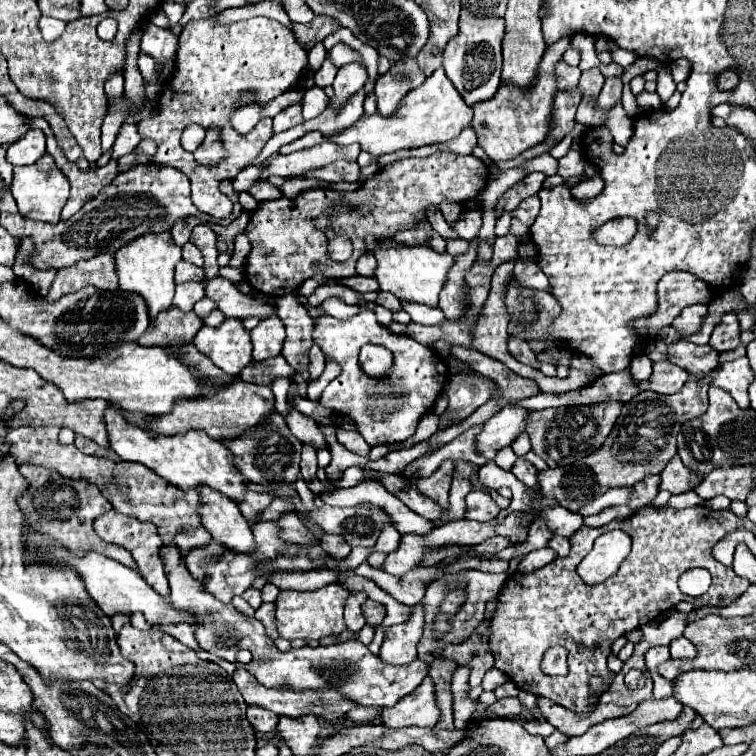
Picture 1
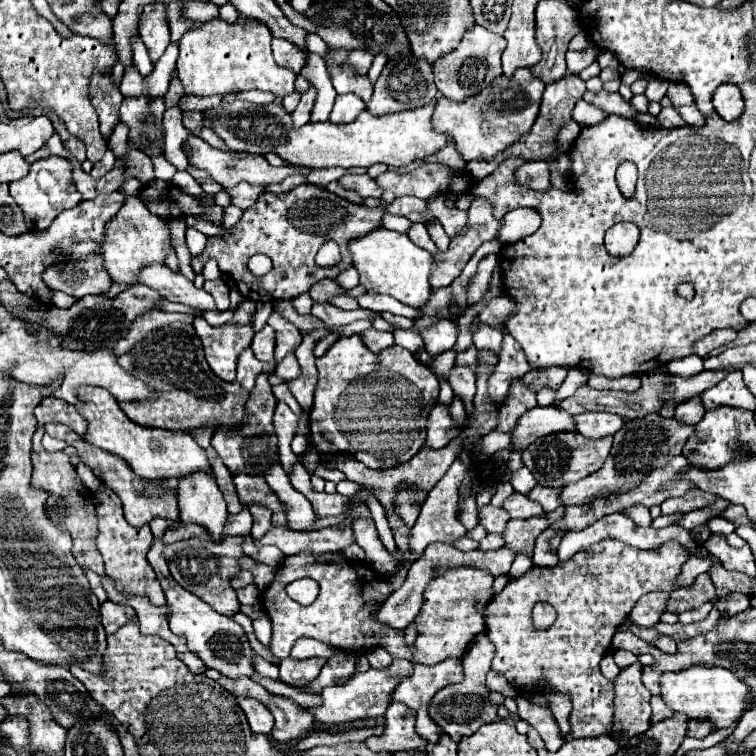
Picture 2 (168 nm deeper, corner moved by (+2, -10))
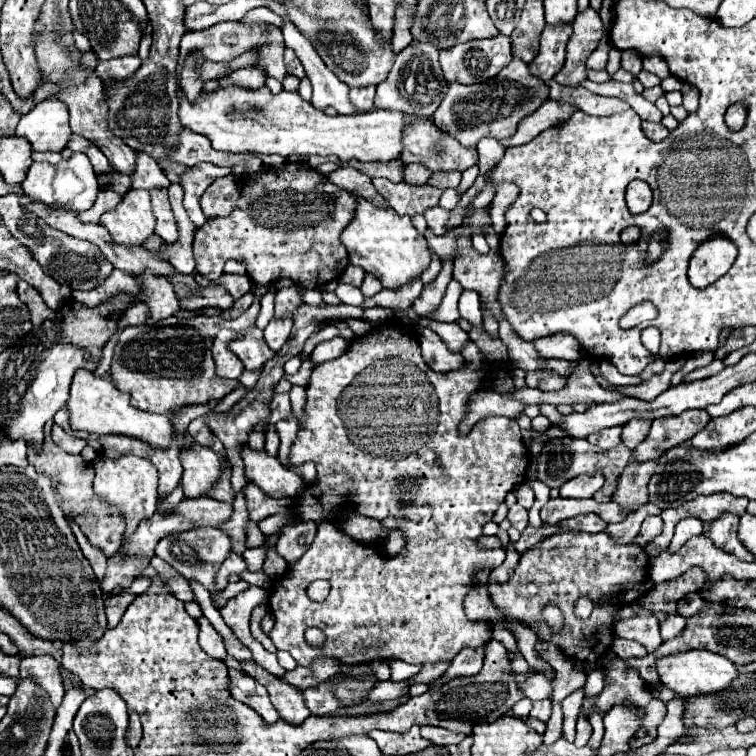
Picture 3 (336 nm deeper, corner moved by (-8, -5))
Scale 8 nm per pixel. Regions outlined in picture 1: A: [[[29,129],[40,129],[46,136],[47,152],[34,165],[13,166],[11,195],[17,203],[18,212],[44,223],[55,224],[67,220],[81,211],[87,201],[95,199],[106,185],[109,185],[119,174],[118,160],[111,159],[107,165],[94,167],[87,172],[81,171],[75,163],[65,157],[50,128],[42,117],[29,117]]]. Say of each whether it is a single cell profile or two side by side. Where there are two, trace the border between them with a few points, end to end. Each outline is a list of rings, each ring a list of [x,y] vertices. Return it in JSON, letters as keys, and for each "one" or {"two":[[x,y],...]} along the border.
{"A":{"two":[[47,151],[70,188],[67,200],[60,211],[61,219]]}}

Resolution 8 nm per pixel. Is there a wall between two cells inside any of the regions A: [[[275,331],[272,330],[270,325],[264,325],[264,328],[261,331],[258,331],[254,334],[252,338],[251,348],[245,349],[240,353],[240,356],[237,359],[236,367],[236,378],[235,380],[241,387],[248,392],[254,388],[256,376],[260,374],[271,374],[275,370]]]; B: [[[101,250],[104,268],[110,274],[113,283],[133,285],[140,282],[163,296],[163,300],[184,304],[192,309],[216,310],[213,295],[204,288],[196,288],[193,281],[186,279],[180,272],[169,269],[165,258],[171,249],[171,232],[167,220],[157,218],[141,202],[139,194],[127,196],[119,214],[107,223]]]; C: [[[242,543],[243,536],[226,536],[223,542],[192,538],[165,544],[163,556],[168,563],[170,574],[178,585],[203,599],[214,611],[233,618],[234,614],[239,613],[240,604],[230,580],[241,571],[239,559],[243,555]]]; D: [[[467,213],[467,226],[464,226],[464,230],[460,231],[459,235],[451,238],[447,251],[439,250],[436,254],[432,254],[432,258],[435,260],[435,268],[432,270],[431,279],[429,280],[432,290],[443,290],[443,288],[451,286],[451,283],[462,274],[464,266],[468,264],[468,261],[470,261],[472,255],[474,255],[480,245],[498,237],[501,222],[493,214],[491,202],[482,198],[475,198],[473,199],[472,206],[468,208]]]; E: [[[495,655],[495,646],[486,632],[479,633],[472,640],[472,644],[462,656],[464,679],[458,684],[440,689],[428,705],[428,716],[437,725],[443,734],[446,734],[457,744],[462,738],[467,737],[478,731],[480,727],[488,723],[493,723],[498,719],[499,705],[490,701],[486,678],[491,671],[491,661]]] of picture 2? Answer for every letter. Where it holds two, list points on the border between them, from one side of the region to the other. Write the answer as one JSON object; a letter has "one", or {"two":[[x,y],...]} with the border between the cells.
{"A":{"two":[[251,348],[253,354],[260,360],[274,364]]},"B":{"two":[[164,264],[162,262],[147,263],[138,273],[139,281]]},"C":"one","D":"one","E":"one"}

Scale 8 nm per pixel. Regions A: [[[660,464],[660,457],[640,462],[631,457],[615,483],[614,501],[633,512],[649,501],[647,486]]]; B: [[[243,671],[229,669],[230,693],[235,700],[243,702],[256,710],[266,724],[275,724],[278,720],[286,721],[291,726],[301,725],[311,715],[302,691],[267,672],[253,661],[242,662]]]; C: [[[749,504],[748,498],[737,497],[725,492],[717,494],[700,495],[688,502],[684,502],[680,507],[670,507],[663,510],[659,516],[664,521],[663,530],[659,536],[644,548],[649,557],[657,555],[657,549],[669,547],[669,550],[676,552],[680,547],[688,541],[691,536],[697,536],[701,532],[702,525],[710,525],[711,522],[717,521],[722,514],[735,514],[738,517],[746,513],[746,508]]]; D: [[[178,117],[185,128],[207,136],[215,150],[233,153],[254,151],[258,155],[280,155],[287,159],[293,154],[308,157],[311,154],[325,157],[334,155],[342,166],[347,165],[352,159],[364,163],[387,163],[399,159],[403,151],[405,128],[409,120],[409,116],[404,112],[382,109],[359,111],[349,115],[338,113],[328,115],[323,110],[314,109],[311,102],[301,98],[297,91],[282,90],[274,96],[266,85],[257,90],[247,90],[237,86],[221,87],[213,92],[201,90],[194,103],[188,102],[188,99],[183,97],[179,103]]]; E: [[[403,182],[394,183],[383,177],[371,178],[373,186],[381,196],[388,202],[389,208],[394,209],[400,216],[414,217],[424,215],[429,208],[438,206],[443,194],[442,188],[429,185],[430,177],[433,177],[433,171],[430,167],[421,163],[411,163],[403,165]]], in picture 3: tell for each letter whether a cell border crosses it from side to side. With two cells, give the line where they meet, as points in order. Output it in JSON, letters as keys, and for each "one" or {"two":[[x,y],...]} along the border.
{"A":"one","B":{"two":[[242,671],[247,672],[265,688],[269,700],[281,718]]},"C":{"two":[[702,524],[693,515],[687,515],[674,527],[669,546]]},"D":"one","E":{"two":[[403,182],[418,186],[428,185]]}}

